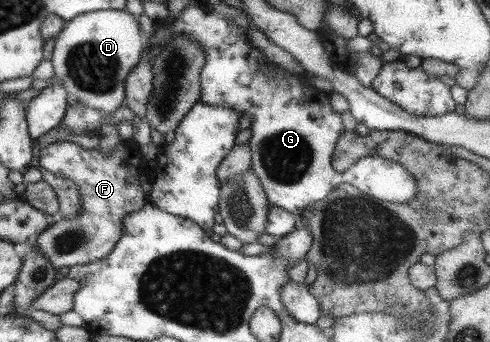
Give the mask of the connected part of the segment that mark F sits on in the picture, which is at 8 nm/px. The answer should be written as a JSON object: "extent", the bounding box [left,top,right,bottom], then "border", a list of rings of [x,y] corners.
{"extent":[36,139,147,274],"border":[[[132,139],[120,141],[106,157],[98,149],[84,149],[68,141],[48,144],[39,151],[40,168],[74,181],[80,197],[80,214],[76,218],[54,221],[36,237],[36,248],[56,274],[60,267],[82,265],[110,253],[120,239],[122,217],[147,204],[138,183],[138,174],[147,166],[142,154]]]}

